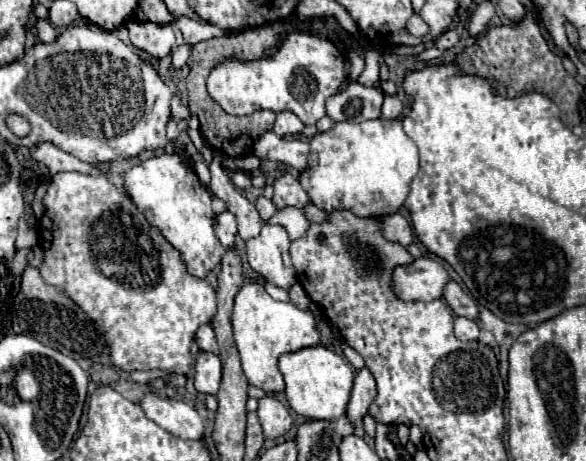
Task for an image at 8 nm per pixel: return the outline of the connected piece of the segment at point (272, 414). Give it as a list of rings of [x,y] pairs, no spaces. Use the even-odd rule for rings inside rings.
[[[264,396],[258,400],[258,418],[264,430],[264,436],[274,440],[284,436],[292,428],[290,410],[284,408],[274,396]]]

